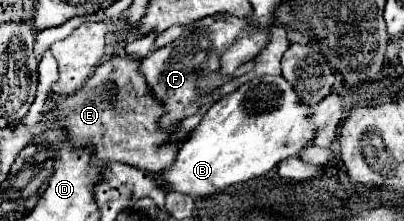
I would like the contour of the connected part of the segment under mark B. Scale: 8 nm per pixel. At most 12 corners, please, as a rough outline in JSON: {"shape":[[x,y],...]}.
{"shape":[[282,76],[212,104],[156,174],[206,198],[310,144]]}

